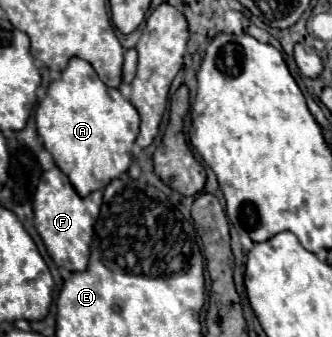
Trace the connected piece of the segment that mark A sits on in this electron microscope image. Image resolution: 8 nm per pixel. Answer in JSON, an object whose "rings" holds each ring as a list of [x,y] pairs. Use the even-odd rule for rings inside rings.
{"rings":[[[81,58],[69,60],[61,78],[49,86],[45,100],[39,104],[35,112],[35,120],[37,120],[37,132],[43,138],[45,150],[53,156],[59,170],[73,182],[73,188],[83,198],[95,190],[103,190],[111,180],[119,178],[123,172],[129,170],[131,150],[139,134],[139,114],[131,106],[131,102],[121,96],[119,90],[109,88],[99,80],[97,72],[89,62]]]}

